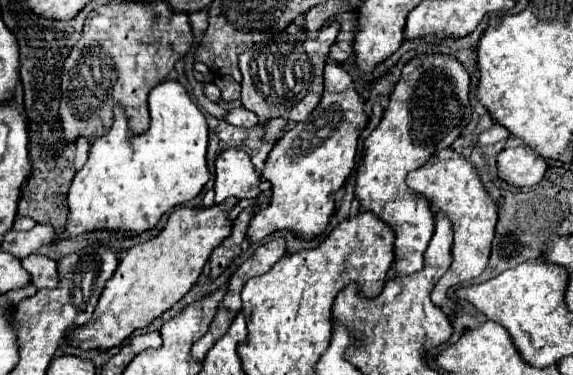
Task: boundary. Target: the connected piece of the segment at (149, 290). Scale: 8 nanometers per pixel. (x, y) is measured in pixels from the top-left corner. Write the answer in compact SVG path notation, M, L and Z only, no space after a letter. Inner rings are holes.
M228 198L224 204L214 204L210 208L176 208L156 238L132 246L120 258L114 278L106 282L104 292L98 298L92 320L72 330L70 338L86 342L92 350L110 350L120 346L132 332L146 328L168 312L196 284L212 250L228 238L232 228L228 212L236 204L236 198Z

